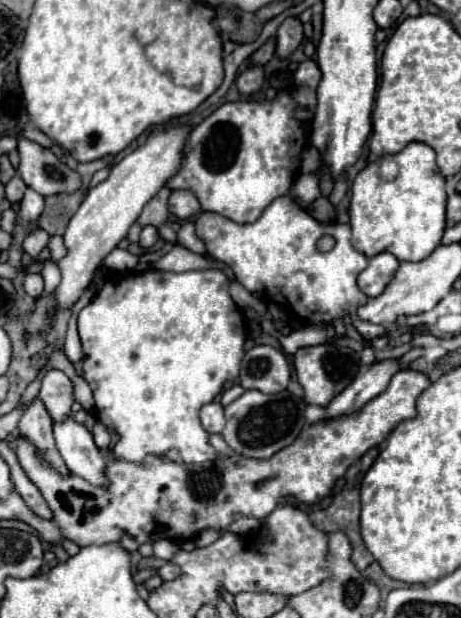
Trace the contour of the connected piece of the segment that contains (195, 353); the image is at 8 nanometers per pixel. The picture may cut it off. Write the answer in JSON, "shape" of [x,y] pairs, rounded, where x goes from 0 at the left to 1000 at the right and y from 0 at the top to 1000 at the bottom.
{"shape":[[[323,435],[315,442],[280,442],[280,445],[245,448],[223,461],[223,468],[206,477],[206,484],[189,497],[176,500],[176,506],[171,506],[171,549],[176,549],[180,574],[184,574],[180,578],[180,600],[184,600],[180,610],[197,623],[197,633],[206,642],[206,675],[210,675],[210,681],[219,681],[232,691],[232,697],[249,697],[258,704],[258,714],[245,723],[245,733],[254,743],[271,743],[280,749],[310,749],[315,739],[323,739],[323,736],[354,739],[354,736],[362,736],[362,730],[384,727],[397,749],[414,749],[414,752],[453,749],[453,752],[471,752],[471,756],[484,749],[488,739],[453,717],[458,701],[449,701],[436,691],[432,665],[445,652],[458,652],[471,636],[479,636],[479,629],[492,617],[505,617],[518,607],[518,594],[523,594],[523,581],[527,581],[531,513],[527,513],[527,503],[510,494],[510,487],[497,477],[497,448],[488,439],[445,435],[445,439],[371,442],[371,439]]]}

